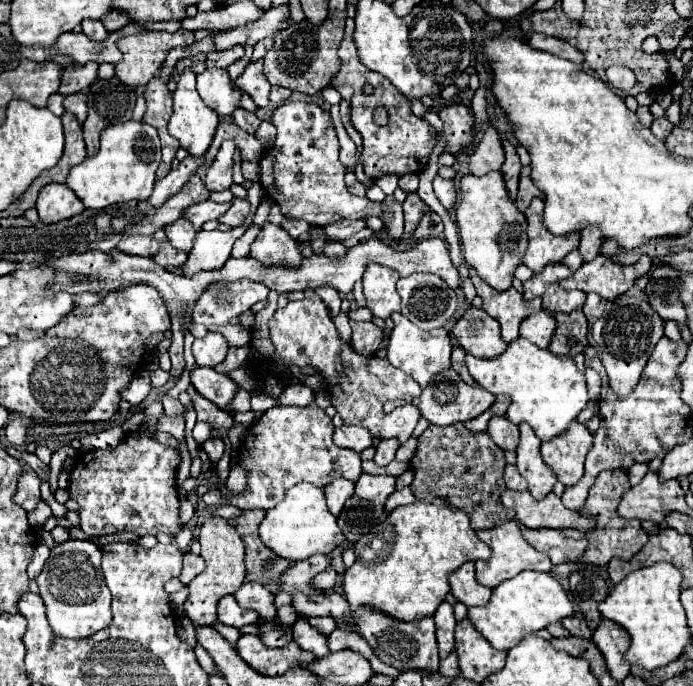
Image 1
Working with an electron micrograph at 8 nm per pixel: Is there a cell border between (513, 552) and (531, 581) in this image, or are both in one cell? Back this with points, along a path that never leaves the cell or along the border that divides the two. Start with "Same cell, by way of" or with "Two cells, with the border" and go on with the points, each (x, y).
Two cells, with the border (492, 589), (499, 586), (501, 582), (504, 582), (505, 580), (510, 580), (511, 578), (514, 578), (517, 574), (520, 574), (524, 571), (551, 573)

